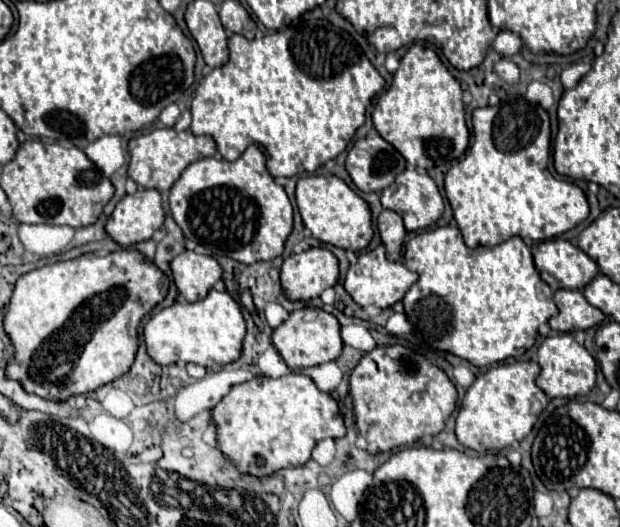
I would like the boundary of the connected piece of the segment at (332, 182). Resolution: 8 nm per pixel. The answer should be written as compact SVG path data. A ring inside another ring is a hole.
M303 176L297 182L297 208L303 218L305 228L311 230L311 234L325 242L333 244L343 250L363 250L371 238L373 238L373 226L371 226L371 212L367 202L355 194L341 178L337 176Z

